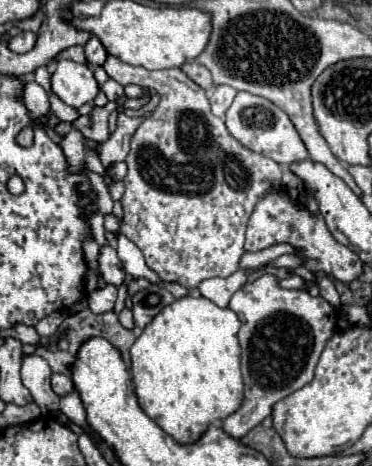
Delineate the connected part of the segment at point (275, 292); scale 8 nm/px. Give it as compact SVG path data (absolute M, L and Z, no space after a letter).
M262 275L254 283L240 287L228 307L242 321L238 339L242 347L244 403L236 413L224 419L222 429L230 437L240 439L272 415L276 401L312 381L318 357L326 341L334 335L338 311L322 297L312 297L302 289L280 289L272 275Z

